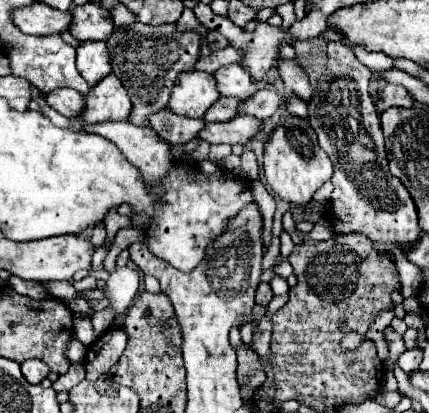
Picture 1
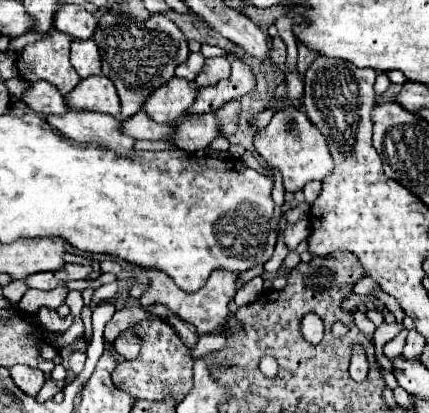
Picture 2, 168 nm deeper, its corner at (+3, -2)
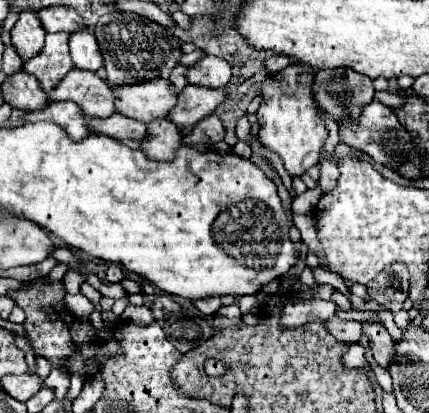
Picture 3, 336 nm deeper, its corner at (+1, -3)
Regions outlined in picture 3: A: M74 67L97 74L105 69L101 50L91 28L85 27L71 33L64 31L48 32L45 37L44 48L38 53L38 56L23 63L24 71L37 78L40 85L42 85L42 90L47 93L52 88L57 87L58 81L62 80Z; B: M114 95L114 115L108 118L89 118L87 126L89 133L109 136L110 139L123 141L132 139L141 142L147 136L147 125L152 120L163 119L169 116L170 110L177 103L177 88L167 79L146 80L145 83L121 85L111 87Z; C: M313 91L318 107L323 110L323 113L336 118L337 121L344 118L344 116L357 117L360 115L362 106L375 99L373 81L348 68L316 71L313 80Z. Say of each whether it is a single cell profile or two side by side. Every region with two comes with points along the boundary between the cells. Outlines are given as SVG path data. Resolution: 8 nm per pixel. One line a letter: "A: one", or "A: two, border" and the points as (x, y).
A: two, border (70, 33), (68, 36), (68, 50), (74, 66)
B: two, border (114, 111), (138, 119), (146, 125)
C: one

